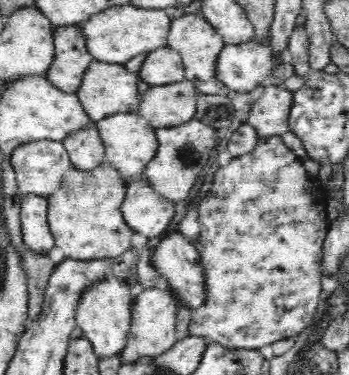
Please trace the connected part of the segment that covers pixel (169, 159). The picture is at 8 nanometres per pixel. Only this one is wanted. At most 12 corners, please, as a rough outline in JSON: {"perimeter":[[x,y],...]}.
{"perimeter":[[196,118],[157,128],[140,178],[173,203],[211,164],[216,131]]}

